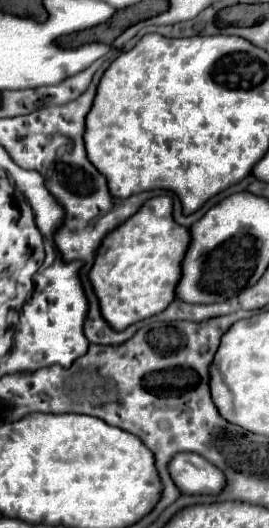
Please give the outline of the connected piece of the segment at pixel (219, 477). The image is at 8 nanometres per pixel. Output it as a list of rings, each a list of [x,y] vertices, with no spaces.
[[[177,453],[169,463],[169,473],[179,491],[189,495],[219,495],[227,485],[221,469],[197,453]]]

